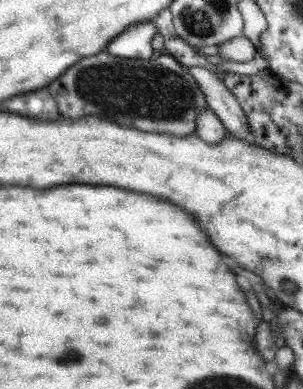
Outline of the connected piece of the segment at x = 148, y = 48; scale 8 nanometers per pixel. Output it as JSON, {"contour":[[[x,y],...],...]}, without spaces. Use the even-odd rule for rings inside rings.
{"contour":[[[154,20],[134,23],[114,37],[106,51],[116,57],[148,60],[153,57],[152,38],[157,31]]]}

